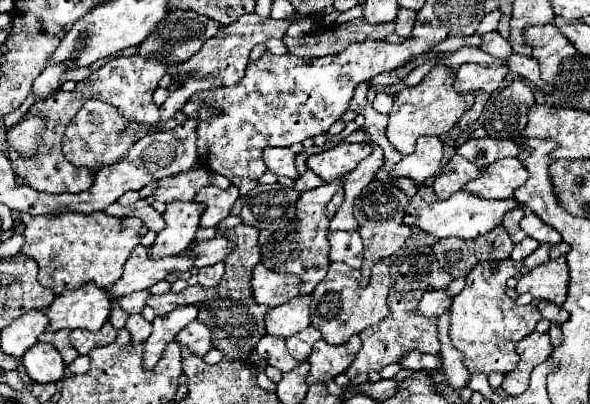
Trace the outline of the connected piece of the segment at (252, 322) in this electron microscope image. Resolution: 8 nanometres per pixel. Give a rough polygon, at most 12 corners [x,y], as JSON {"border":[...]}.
{"border":[[259,230],[225,232],[235,244],[213,288],[149,296],[157,316],[195,304],[213,348],[245,360],[265,336],[267,306],[251,298]]}

